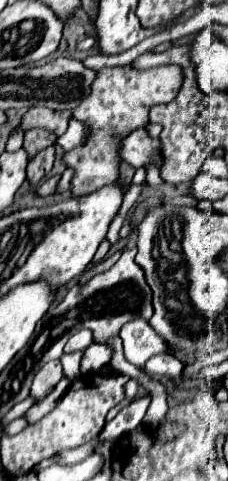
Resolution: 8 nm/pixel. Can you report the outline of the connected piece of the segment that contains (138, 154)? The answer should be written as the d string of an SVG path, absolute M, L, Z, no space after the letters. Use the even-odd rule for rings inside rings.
M134 129L124 135L118 143L118 151L132 167L144 167L146 163L162 165L162 155L156 155L156 151L160 151L160 141L152 139L146 129Z

